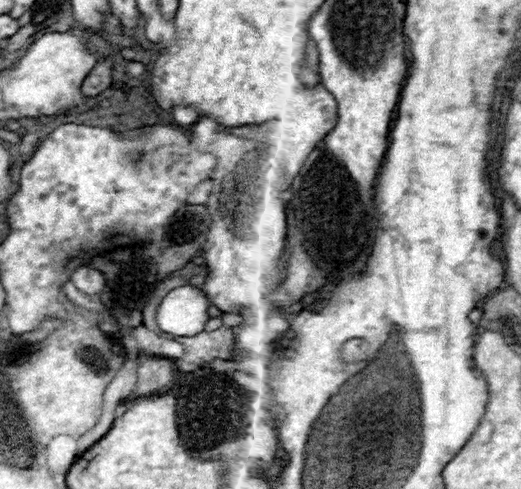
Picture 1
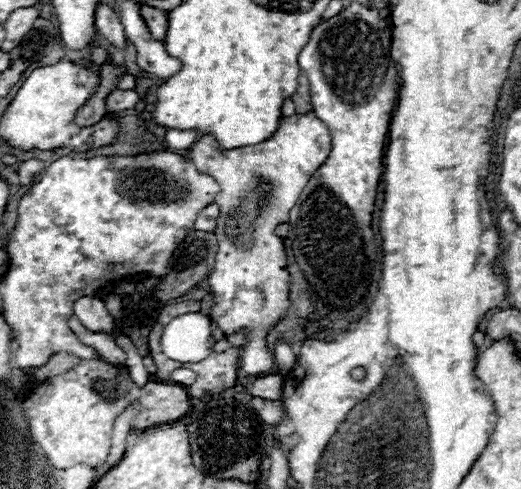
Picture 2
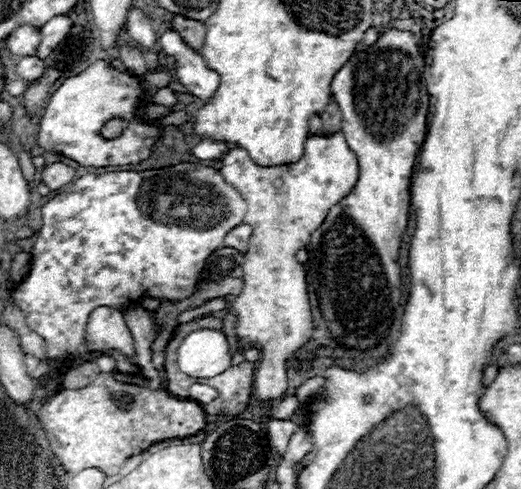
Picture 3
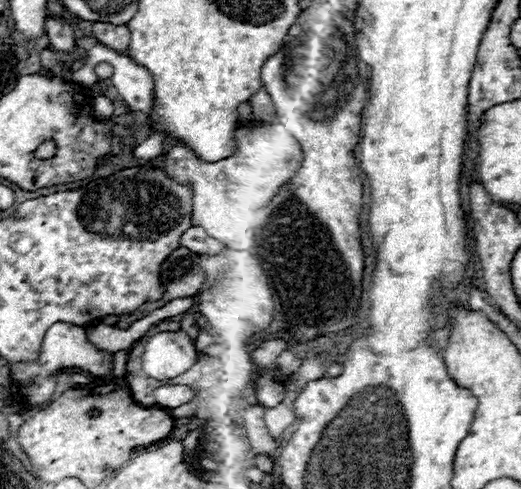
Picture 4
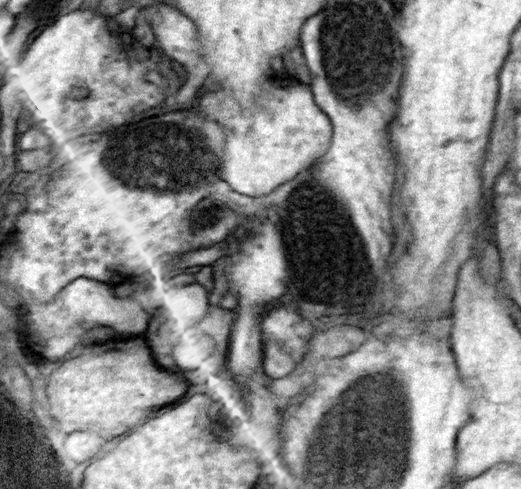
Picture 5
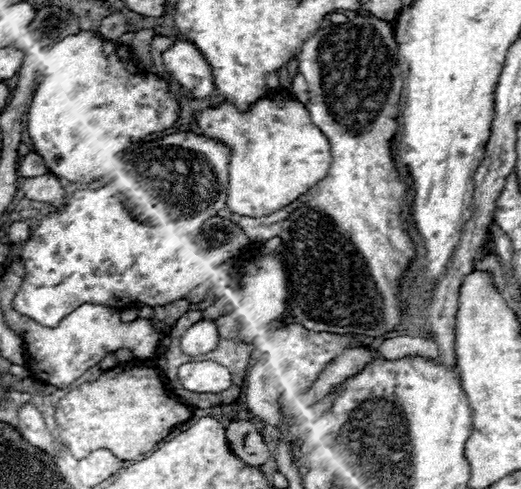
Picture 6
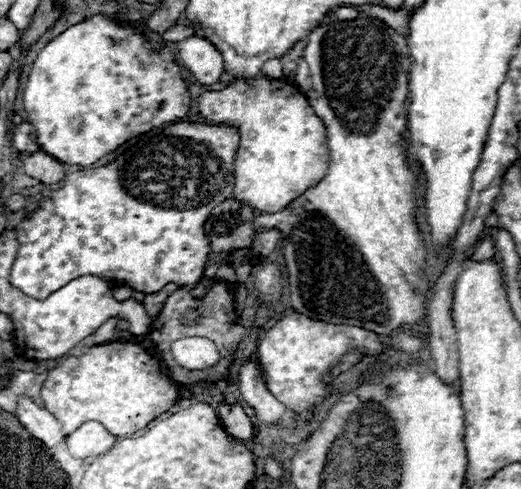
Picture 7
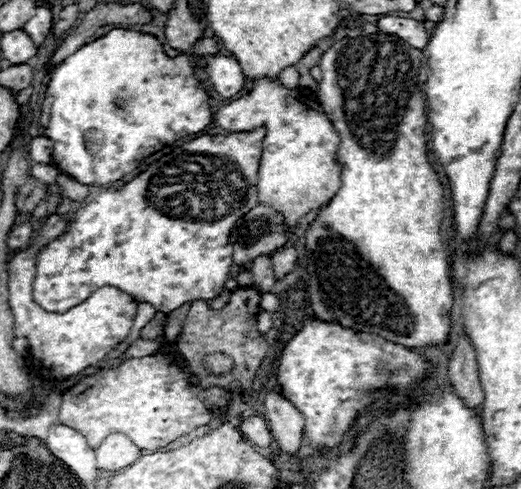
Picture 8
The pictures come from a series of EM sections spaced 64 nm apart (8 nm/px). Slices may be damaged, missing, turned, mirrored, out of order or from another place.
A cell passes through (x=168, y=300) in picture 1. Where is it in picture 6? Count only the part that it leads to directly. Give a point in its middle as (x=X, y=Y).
(x=204, y=338)

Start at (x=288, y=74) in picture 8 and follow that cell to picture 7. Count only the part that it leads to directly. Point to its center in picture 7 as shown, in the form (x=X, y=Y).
(x=275, y=69)

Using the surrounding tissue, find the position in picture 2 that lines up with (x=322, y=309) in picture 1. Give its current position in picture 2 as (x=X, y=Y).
(x=326, y=338)

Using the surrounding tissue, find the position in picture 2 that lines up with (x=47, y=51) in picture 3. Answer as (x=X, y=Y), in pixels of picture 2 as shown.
(x=14, y=44)

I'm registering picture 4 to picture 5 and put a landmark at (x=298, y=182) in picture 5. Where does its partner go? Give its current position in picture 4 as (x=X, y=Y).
(x=274, y=210)

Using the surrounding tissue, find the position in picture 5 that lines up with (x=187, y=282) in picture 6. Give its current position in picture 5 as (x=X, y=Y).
(x=175, y=247)

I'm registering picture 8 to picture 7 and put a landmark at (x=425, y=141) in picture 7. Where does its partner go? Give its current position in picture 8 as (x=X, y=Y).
(x=442, y=152)

